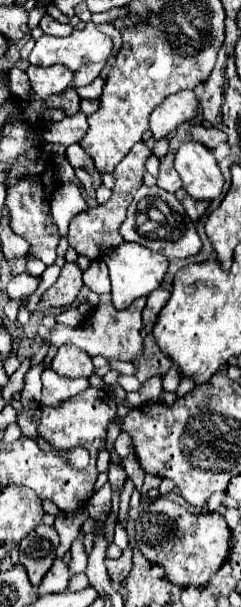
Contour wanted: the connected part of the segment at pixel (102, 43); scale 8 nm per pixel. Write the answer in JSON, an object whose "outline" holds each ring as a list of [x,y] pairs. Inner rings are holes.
{"outline":[[[90,21],[84,29],[76,29],[68,37],[52,37],[42,35],[32,53],[30,53],[30,65],[38,67],[50,67],[50,65],[66,65],[72,71],[78,71],[84,63],[96,63],[106,61],[112,51],[112,39],[96,29],[96,25]]]}

